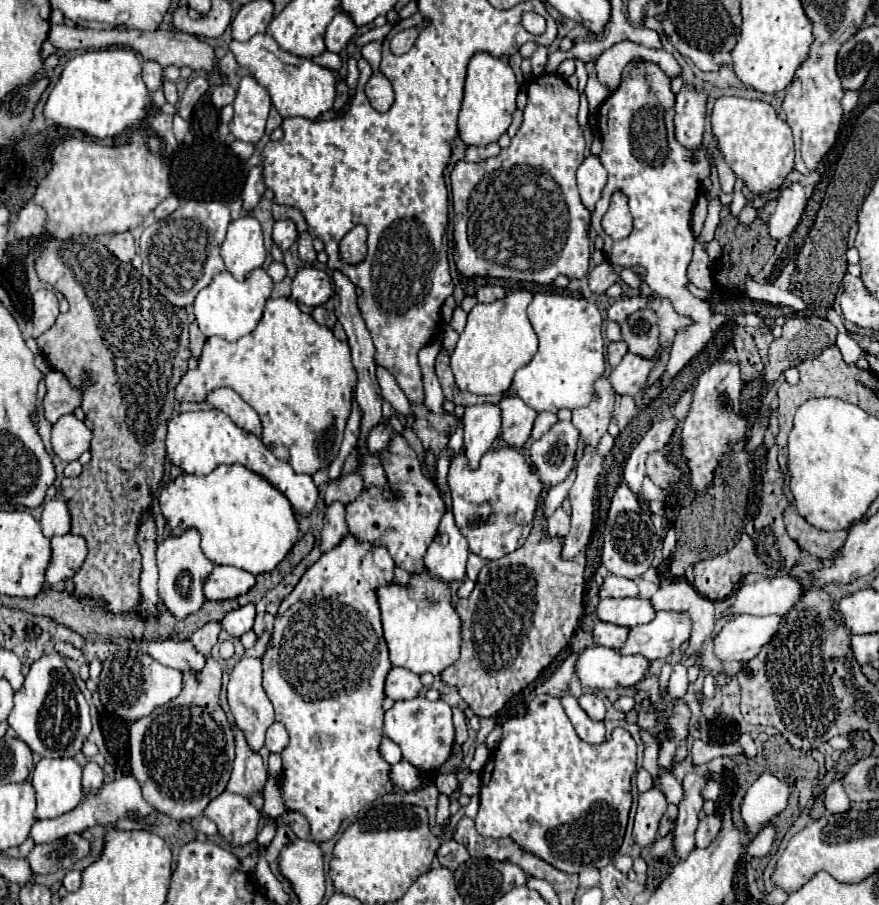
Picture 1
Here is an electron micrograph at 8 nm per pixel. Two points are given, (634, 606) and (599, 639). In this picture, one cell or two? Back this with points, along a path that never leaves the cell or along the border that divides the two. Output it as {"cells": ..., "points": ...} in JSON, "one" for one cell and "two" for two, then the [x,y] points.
{"cells":"two","points":[[598,620],[605,621],[606,623],[614,623],[614,625],[623,625],[624,627],[630,628]]}

